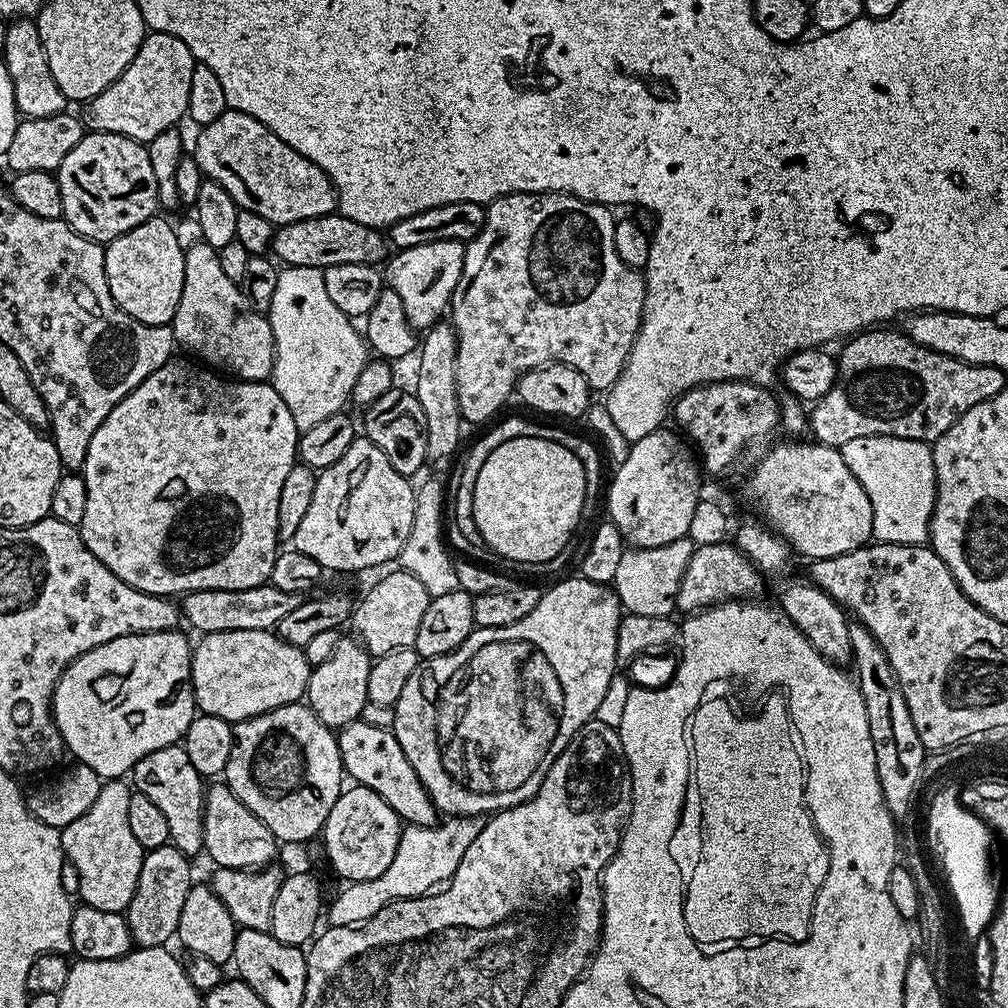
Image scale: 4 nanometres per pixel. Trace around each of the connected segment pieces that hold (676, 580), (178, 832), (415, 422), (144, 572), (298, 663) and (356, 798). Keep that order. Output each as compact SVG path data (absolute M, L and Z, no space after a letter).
M685 538L666 542L666 546L629 547L625 550L622 562L618 562L618 570L610 585L625 613L647 614L658 618L671 617L677 611L676 595L680 589L682 574L686 574L686 566L694 551L694 544L690 541L691 539Z
M174 743L162 750L154 750L154 754L146 754L146 758L142 758L142 762L132 768L130 780L135 791L146 794L146 798L150 798L150 802L154 802L158 810L162 810L166 826L170 826L168 839L171 844L183 856L196 858L196 855L201 855L204 846L206 780L198 774L198 770L194 770L184 747Z
M393 386L386 394L382 394L382 398L367 405L363 412L363 435L370 442L374 442L374 446L378 446L382 454L386 454L390 466L394 466L398 474L415 477L415 472L423 464L429 463L426 450L426 414L422 414L422 405L419 404L415 391L403 392L400 386Z
M167 360L130 394L126 394L126 398L122 398L122 402L118 402L110 414L106 414L106 422L102 422L102 426L94 430L94 438L90 438L90 450L86 450L86 462L82 469L86 482L86 515L78 526L82 542L86 542L90 554L94 554L94 558L98 558L106 570L118 574L122 582L146 594L165 598L176 598L194 590L250 590L271 581L278 545L281 543L278 534L278 497L282 495L286 474L290 474L290 470L298 463L300 447L301 431L296 427L286 402L282 402L278 390L274 390L271 383L225 378L188 360Z
M226 630L225 632L205 632L199 637L200 641L195 641L192 650L192 693L196 699L197 709L203 715L222 718L229 722L237 720L249 720L255 716L261 716L263 712L272 712L275 708L281 708L287 704L295 704L305 699L308 690L308 679L312 673L312 668L308 659L304 656L304 649L296 648L290 642L286 642L277 636L272 630Z
M345 787L338 802L334 802L334 810L330 810L322 833L324 852L333 870L344 882L378 878L378 874L382 874L382 870L394 862L402 831L400 816L394 814L394 810L390 810L390 806L386 806L386 802L382 802L374 790L351 787Z

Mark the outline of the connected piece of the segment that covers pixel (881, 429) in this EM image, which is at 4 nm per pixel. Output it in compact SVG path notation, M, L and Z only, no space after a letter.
M876 326L871 330L857 332L843 345L845 348L838 352L834 386L830 386L830 390L825 396L811 405L812 412L810 408L810 432L812 428L813 434L816 435L813 436L815 443L828 444L831 448L840 449L846 442L850 442L850 438L866 438L867 436L891 436L892 438L934 442L942 434L946 434L946 430L950 430L950 426L954 426L954 422L958 422L958 418L962 418L962 414L966 414L966 410L970 410L970 406L978 406L978 402L986 402L986 398L994 398L1006 386L1006 373L994 366L967 364L953 356L943 356L934 350L915 344L909 336L904 335L903 331L891 332L888 328L891 327Z

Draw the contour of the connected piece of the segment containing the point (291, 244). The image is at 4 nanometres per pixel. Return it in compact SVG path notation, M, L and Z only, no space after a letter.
M333 214L277 227L272 237L271 251L276 252L275 259L281 265L289 268L310 266L323 270L347 264L379 265L389 255L390 244L381 229L369 228L362 222L354 222L354 218Z

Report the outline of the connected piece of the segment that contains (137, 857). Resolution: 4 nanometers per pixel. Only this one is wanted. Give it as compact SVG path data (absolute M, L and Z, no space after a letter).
M127 779L104 782L94 804L80 818L60 829L60 845L67 863L80 879L79 899L94 906L94 910L123 913L138 886L146 850L138 846L130 831L132 793Z

